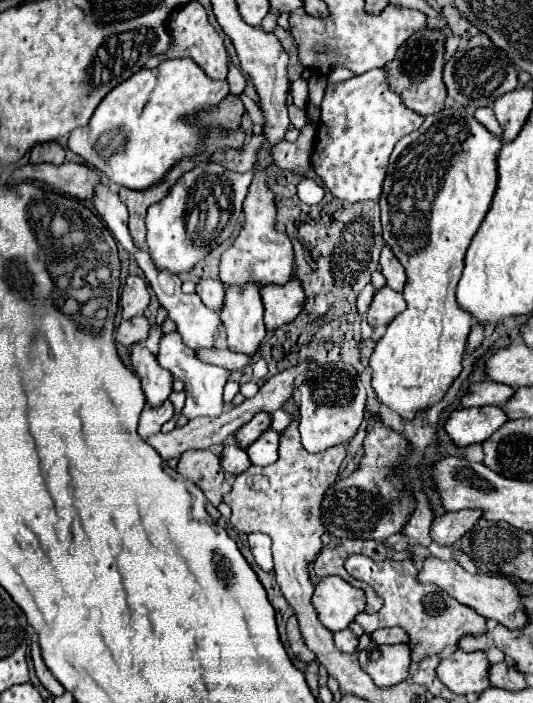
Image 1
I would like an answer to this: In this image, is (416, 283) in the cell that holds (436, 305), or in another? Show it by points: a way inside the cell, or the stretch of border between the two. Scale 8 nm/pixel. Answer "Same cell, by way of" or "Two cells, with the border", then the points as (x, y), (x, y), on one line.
Same cell, by way of (435, 299)

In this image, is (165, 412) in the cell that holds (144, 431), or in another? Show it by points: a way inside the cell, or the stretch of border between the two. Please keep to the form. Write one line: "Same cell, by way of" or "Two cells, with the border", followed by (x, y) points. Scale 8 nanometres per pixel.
Same cell, by way of (144, 427)

